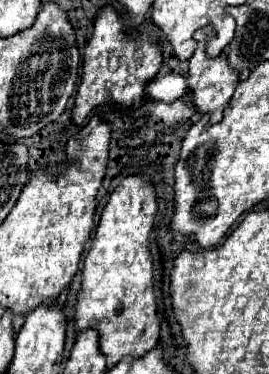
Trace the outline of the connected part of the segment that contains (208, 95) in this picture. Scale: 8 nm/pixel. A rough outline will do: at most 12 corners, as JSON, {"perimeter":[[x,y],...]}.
{"perimeter":[[211,29],[195,31],[189,59],[193,107],[221,121],[239,77],[223,55],[209,59]]}

